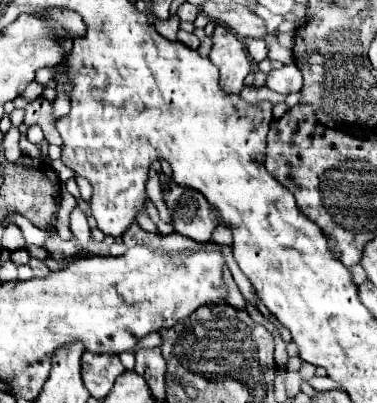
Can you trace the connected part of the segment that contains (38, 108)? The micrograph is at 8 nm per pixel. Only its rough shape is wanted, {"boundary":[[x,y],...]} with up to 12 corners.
{"boundary":[[38,97],[26,107],[24,123],[40,125],[48,143],[62,145],[52,103]]}

